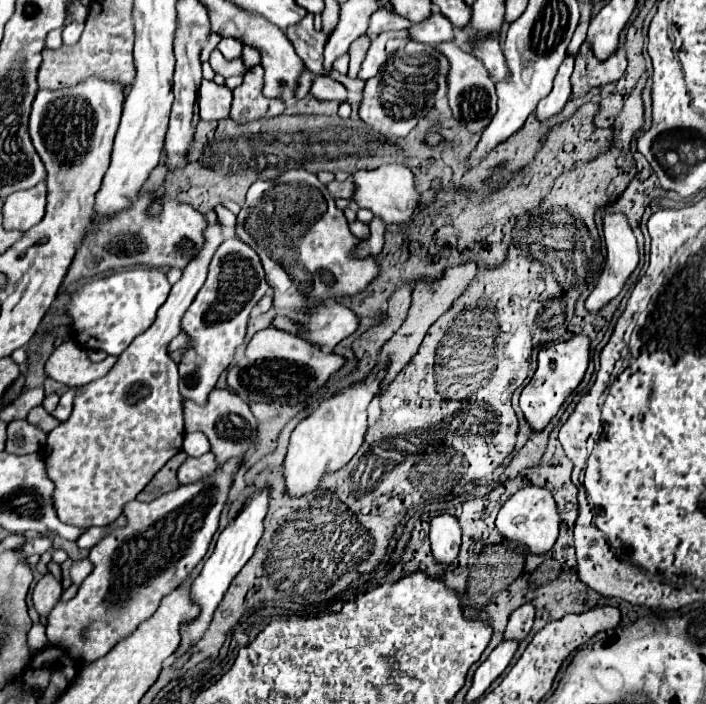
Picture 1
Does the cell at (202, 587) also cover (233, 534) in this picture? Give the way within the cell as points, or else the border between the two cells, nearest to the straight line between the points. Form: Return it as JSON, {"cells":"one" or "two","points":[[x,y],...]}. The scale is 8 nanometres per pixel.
{"cells":"one","points":[[222,570]]}

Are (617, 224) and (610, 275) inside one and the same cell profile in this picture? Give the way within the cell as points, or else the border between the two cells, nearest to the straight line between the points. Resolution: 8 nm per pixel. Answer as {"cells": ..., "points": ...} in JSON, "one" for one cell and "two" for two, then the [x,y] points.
{"cells":"one","points":[[618,250]]}

